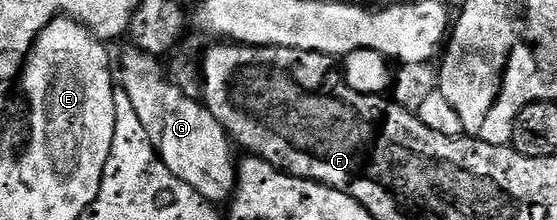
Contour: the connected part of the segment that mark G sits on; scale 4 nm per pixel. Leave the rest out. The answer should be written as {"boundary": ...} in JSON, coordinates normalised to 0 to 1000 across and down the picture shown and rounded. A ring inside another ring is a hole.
{"boundary":[[[241,200],[228,209],[217,245],[217,300],[214,282],[214,391],[215,405],[228,418],[228,441],[235,450],[235,477],[242,491],[251,555],[257,559],[257,582],[264,582],[264,618],[275,668],[280,673],[284,709],[293,727],[293,745],[300,745],[300,764],[307,764],[307,782],[314,800],[321,800],[321,818],[329,818],[329,836],[350,855],[350,873],[357,873],[357,891],[364,891],[373,918],[409,923],[425,855],[422,718],[418,736],[422,664],[411,614],[404,605],[393,545],[386,545],[386,527],[379,527],[366,459],[336,436],[307,368],[298,305],[291,286],[287,300],[282,286],[287,277],[276,250],[266,245]]]}

